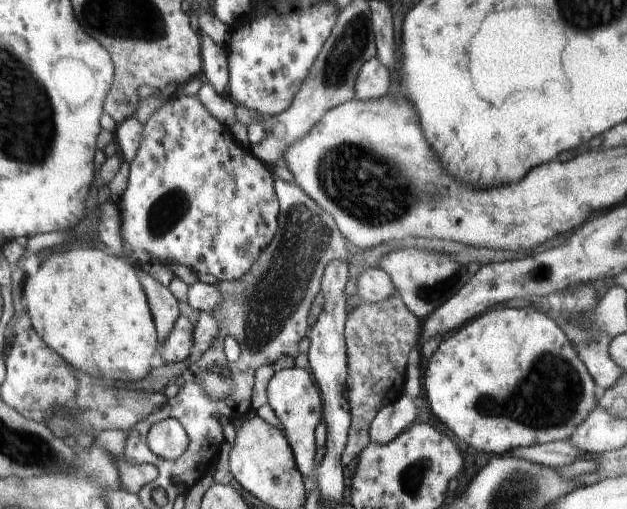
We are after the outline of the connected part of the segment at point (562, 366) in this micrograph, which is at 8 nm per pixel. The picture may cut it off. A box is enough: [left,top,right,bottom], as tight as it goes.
[422,307,596,457]

